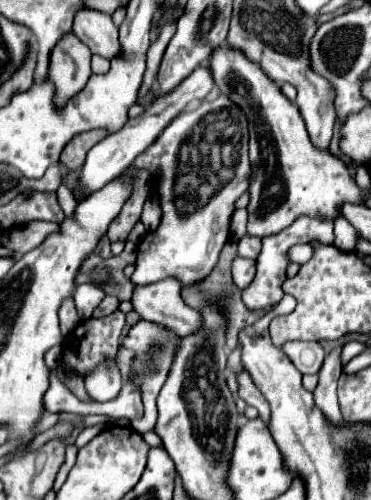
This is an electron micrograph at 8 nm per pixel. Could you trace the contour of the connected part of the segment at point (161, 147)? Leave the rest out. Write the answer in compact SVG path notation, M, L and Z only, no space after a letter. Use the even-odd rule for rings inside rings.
M223 95L215 101L201 101L195 109L177 115L157 141L135 159L135 167L139 169L161 169L159 203L163 217L159 227L139 241L131 281L155 283L165 277L175 277L181 287L191 287L211 275L231 235L229 223L235 201L249 187L251 161L247 147L247 115Z

